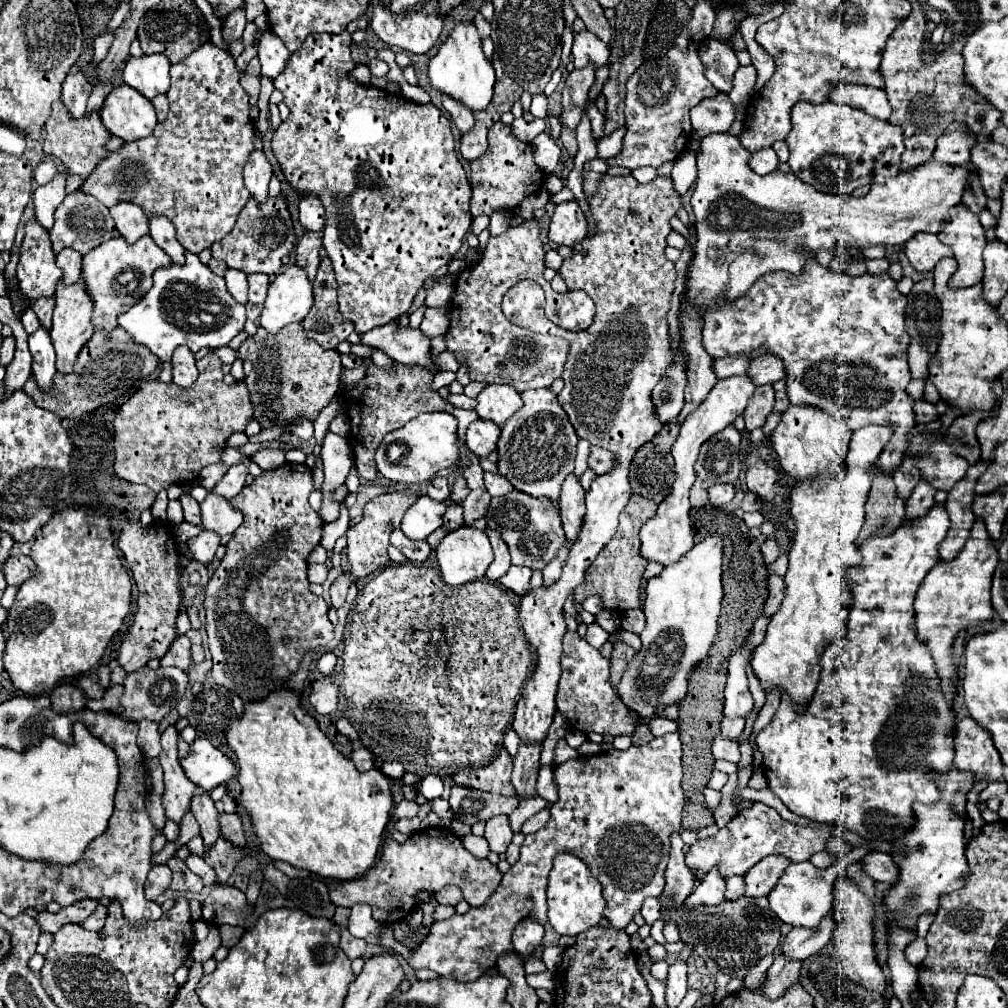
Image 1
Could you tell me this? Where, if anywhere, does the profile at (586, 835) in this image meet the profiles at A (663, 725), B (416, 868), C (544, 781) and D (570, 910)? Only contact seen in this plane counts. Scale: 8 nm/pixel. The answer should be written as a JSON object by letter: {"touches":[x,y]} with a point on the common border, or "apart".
{"A":{"touches":[666,733]},"B":{"touches":[490,895]},"C":{"touches":[555,785]},"D":{"touches":[590,874]}}

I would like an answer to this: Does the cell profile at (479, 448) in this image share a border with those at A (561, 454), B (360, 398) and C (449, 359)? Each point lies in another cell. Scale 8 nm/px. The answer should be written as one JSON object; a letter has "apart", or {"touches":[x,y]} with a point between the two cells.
{"A":{"touches":[498,438]},"B":{"touches":[470,423]},"C":"apart"}

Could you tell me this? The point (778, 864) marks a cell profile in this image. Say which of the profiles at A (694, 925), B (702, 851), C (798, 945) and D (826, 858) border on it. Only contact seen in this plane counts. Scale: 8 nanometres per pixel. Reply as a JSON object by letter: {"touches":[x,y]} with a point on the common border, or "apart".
{"A":{"touches":[754,897]},"B":{"touches":[767,856]},"C":"apart","D":"apart"}

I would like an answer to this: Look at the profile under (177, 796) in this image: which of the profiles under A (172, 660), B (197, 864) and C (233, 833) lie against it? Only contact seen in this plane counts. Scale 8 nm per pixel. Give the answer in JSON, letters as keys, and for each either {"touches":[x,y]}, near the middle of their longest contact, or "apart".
{"A":"apart","B":"apart","C":"apart"}

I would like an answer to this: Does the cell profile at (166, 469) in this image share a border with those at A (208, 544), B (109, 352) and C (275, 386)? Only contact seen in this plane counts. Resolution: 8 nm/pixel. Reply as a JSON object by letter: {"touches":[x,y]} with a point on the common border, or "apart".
{"A":"apart","B":{"touches":[134,391]},"C":{"touches":[249,397]}}

